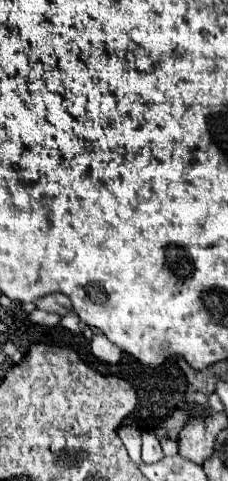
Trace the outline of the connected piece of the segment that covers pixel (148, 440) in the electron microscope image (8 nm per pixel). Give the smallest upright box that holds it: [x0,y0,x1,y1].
[142,431,164,463]

